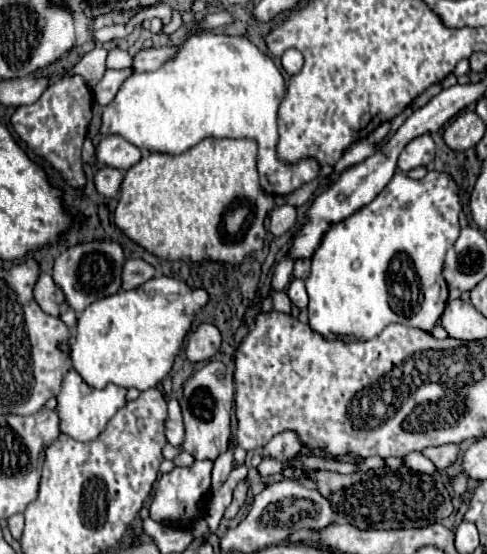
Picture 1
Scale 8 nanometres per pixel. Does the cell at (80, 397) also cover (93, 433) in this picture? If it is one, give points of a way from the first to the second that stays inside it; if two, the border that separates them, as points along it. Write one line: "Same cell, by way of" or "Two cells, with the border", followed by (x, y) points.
Same cell, by way of (73, 414)

